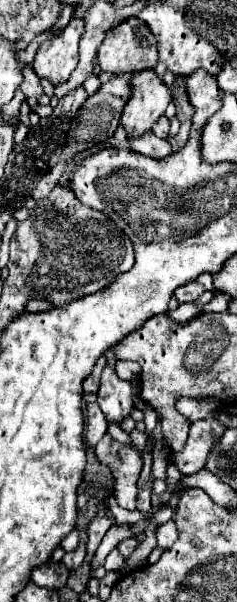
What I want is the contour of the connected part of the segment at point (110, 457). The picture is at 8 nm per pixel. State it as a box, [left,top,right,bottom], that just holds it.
[94,433,142,511]

